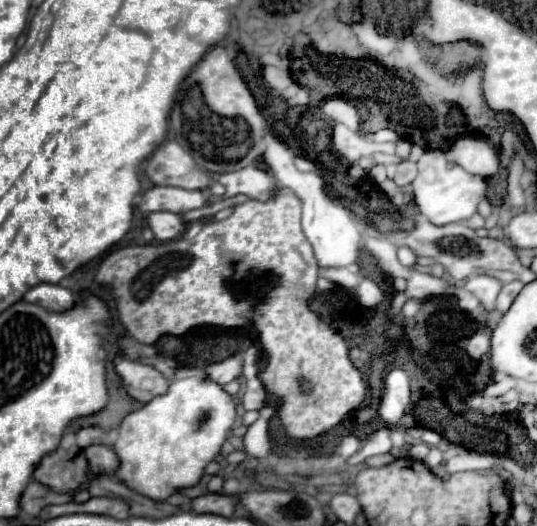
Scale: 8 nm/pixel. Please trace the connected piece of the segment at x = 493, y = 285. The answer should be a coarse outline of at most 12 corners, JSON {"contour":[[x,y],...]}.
{"contour":[[473,275],[465,289],[487,311],[495,307],[503,283],[489,275]]}

